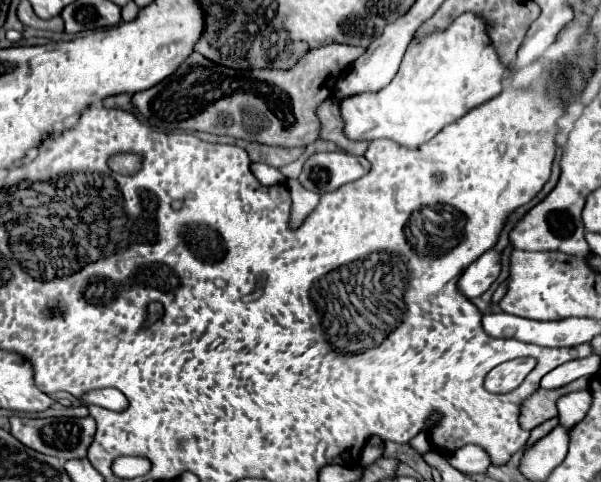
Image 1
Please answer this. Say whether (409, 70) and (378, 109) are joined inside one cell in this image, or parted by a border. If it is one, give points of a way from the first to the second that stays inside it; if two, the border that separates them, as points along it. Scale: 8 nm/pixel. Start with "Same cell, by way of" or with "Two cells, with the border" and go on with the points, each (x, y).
Same cell, by way of (401, 98)

